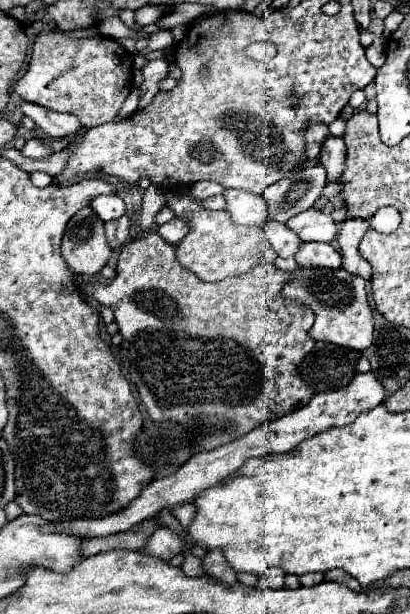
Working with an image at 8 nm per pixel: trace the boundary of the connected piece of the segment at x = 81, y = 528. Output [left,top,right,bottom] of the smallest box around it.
[42,370,386,538]

